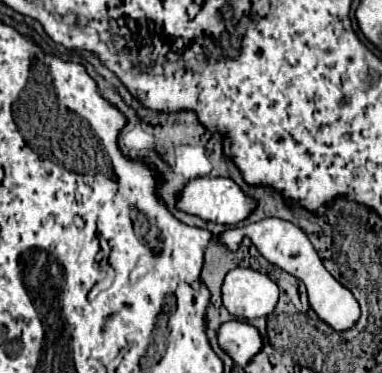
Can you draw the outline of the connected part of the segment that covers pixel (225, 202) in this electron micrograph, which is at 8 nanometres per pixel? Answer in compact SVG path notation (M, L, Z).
M195 178L189 180L183 190L177 196L177 210L195 214L203 218L205 222L217 222L217 224L237 224L243 218L247 218L253 208L257 206L255 200L247 198L241 188L231 178Z

